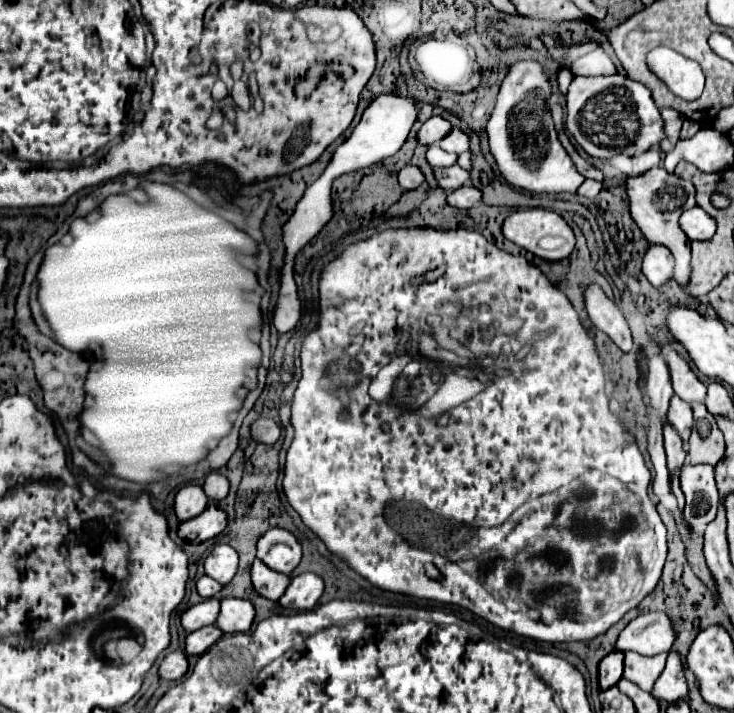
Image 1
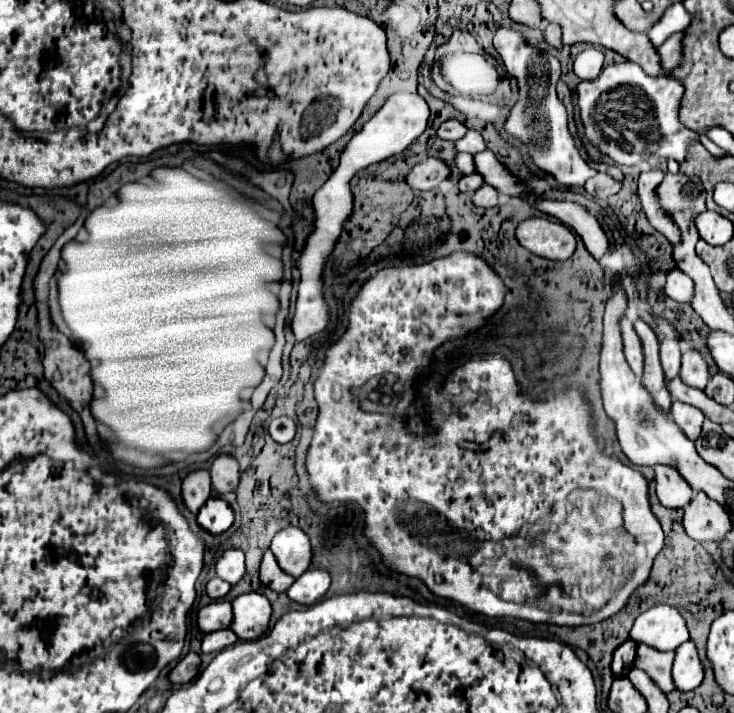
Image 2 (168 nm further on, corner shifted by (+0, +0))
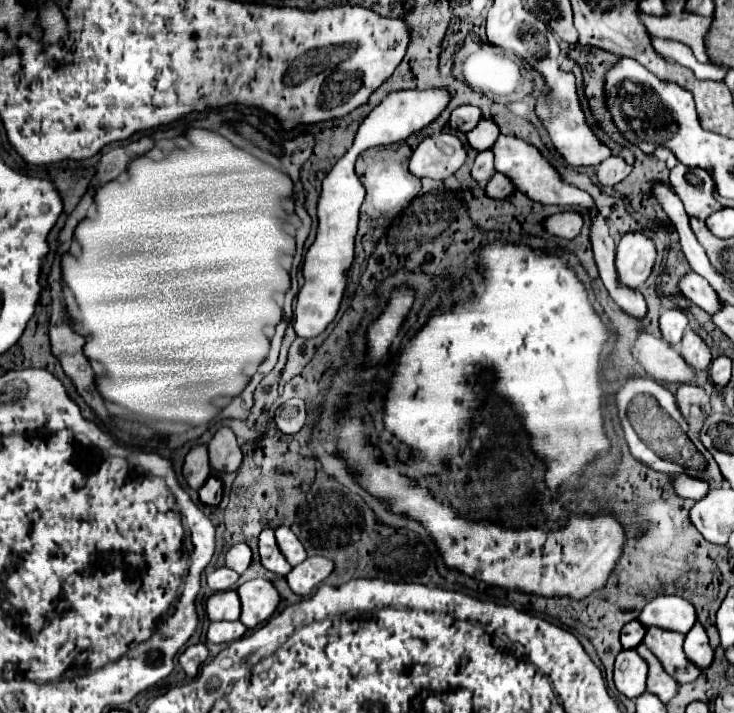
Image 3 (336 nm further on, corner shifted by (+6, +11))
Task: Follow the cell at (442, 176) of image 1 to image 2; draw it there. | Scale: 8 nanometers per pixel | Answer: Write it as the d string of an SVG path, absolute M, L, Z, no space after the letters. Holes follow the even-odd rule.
M471 173L471 175L463 175L461 179L459 179L459 191L469 191L469 193L473 193L477 187L481 187L483 185L483 177L481 175L477 175L477 173Z

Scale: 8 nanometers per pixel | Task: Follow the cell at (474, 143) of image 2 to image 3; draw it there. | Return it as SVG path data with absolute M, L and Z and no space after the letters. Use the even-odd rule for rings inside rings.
M481 120L477 128L467 132L467 140L475 150L491 150L491 144L499 138L499 126L491 120Z

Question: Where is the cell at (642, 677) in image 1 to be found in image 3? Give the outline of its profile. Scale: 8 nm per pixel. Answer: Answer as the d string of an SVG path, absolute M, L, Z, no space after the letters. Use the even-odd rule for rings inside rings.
M649 628L643 638L647 648L655 652L655 656L661 660L663 668L681 684L693 682L703 672L703 668L687 660L683 652L683 640L685 640L685 634L667 632L663 628Z

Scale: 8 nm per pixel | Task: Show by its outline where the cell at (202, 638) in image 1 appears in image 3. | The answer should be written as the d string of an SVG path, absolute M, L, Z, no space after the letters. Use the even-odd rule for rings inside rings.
M237 620L237 622L211 622L207 638L213 644L229 644L239 638L243 638L247 628Z

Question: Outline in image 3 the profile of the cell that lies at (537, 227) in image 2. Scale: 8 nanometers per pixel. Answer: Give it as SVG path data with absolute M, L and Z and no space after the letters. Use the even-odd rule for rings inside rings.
M575 210L553 214L545 220L545 230L553 236L561 238L575 238L583 228L583 216Z

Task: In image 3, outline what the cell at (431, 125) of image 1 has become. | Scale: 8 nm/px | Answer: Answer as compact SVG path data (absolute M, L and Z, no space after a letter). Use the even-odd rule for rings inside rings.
M459 106L459 108L453 110L453 114L449 118L449 124L451 124L453 130L469 132L471 128L475 128L479 124L481 118L483 118L481 108L477 108L477 106Z

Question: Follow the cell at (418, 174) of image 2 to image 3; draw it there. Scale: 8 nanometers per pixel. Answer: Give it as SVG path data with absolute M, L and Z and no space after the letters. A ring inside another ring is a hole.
M439 132L425 138L411 156L409 170L417 178L445 180L453 176L467 160L463 142L449 132Z

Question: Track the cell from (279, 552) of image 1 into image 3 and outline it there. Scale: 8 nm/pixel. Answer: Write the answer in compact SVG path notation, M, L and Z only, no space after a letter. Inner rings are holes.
M279 526L275 530L275 536L277 536L279 550L283 552L283 556L287 558L287 562L291 566L297 566L297 564L301 564L307 558L303 544L297 540L297 536L287 526Z

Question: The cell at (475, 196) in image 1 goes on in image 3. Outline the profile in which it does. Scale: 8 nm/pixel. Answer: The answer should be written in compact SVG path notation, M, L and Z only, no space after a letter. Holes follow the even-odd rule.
M497 172L497 174L487 182L487 186L485 186L487 196L499 198L499 200L505 198L505 196L509 196L513 190L515 190L515 186L513 186L511 178L505 176L505 174L501 174L501 172Z

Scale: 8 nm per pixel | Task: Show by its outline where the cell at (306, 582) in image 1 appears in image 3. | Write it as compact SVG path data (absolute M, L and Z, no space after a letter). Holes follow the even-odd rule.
M311 556L287 574L287 582L295 594L309 596L333 572L333 568L335 566L329 558Z

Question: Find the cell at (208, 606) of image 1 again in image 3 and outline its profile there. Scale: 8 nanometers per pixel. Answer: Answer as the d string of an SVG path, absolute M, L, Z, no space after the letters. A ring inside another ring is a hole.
M223 590L213 594L207 600L207 616L213 622L221 620L239 620L241 616L241 604L237 590Z

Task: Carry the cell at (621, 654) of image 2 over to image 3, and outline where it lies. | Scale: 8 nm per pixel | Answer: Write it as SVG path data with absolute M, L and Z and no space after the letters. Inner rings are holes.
M631 620L629 624L625 624L625 628L621 632L623 648L637 648L637 644L643 640L645 632L647 632L647 626L639 624L637 620Z

